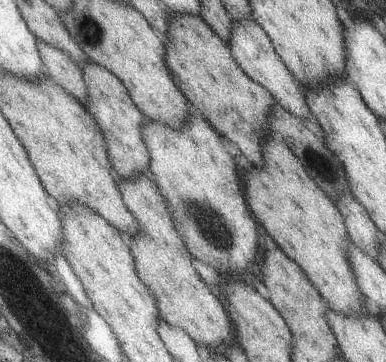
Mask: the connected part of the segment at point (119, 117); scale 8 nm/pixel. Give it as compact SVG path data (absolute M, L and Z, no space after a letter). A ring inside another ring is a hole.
M87 61L82 66L82 75L86 84L85 106L95 117L104 134L109 162L117 178L126 179L137 173L143 173L152 181L148 169L149 155L146 144L141 136L141 127L145 122L144 114L133 104L124 84L109 69L93 61Z

